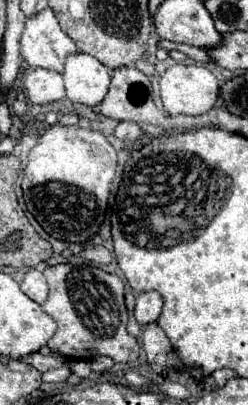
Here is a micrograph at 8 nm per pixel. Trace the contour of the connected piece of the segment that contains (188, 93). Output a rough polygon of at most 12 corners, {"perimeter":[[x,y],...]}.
{"perimeter":[[170,65],[160,77],[170,115],[202,115],[218,101],[204,65]]}

